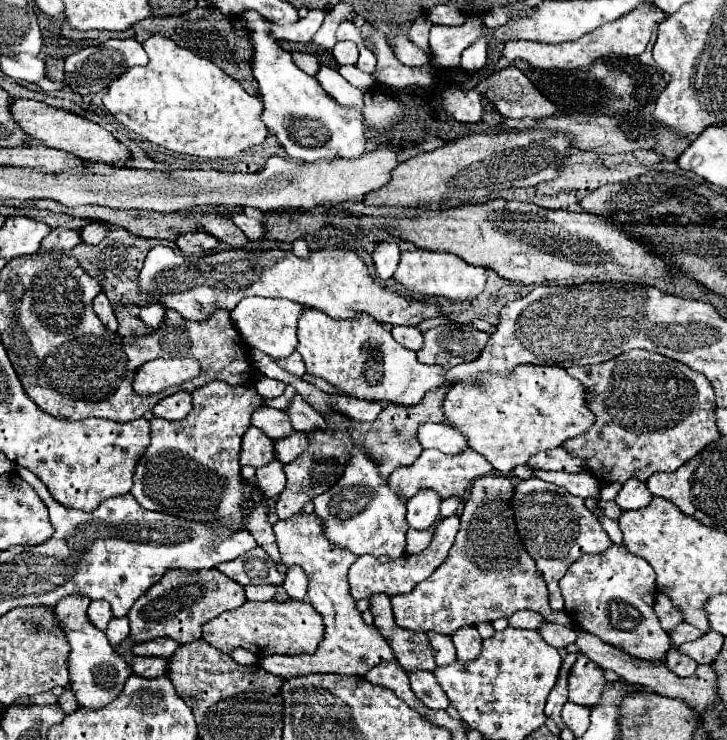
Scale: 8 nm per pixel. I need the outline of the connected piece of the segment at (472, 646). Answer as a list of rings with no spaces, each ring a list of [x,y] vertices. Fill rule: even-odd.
[[[462,627],[460,631],[456,631],[452,635],[452,639],[454,639],[456,651],[458,651],[458,661],[464,665],[468,661],[474,661],[482,651],[482,639],[480,639],[476,627]]]

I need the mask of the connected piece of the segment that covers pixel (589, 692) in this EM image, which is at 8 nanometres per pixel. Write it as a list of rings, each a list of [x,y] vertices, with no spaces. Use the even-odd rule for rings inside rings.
[[[584,655],[578,657],[576,665],[570,671],[570,683],[568,683],[568,691],[570,691],[570,701],[578,703],[578,705],[596,705],[600,701],[600,695],[604,691],[606,679],[602,669],[586,659]]]

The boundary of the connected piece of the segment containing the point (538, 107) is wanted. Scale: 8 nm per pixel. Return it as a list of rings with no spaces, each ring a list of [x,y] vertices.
[[[514,65],[492,73],[486,83],[486,97],[504,117],[546,119],[556,113],[554,103],[550,103]]]

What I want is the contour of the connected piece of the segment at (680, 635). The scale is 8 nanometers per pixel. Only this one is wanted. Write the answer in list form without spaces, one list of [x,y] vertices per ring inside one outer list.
[[[682,621],[682,623],[680,623],[676,629],[672,629],[668,635],[670,635],[670,643],[672,643],[672,645],[682,645],[682,643],[688,643],[688,641],[696,641],[696,639],[702,635],[702,631]]]

